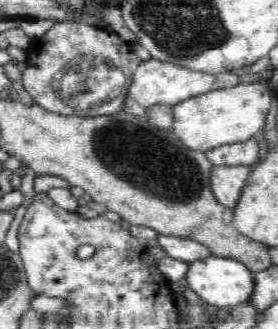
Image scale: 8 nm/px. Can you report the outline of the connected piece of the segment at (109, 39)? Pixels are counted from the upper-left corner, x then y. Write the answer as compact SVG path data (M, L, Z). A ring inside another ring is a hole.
M59 22L45 34L33 37L26 48L26 69L22 73L22 87L45 110L65 116L101 116L123 110L127 84L134 76L135 64L127 54L131 48L115 31L97 28L81 22ZM123 84L125 92L113 98ZM113 98L109 104L101 104Z

